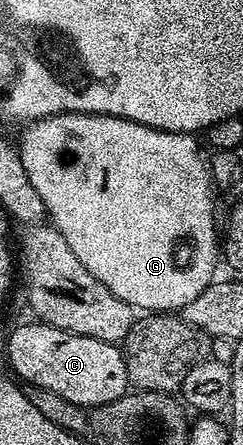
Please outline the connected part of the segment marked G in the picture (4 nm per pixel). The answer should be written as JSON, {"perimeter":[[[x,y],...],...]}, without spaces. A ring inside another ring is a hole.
{"perimeter":[[[56,114],[38,118],[22,130],[25,131],[21,134],[21,142],[19,141],[19,153],[23,169],[27,172],[27,180],[31,180],[35,192],[39,192],[39,200],[43,200],[48,221],[61,233],[63,240],[67,240],[67,245],[71,247],[71,252],[75,252],[79,264],[83,264],[83,268],[87,268],[87,272],[95,276],[95,280],[111,288],[111,292],[115,292],[119,300],[141,312],[179,312],[214,281],[213,269],[217,262],[219,266],[219,230],[218,227],[217,230],[213,227],[215,190],[211,185],[206,159],[201,159],[201,154],[197,151],[198,139],[194,135],[156,130],[135,120],[106,114]]]}

